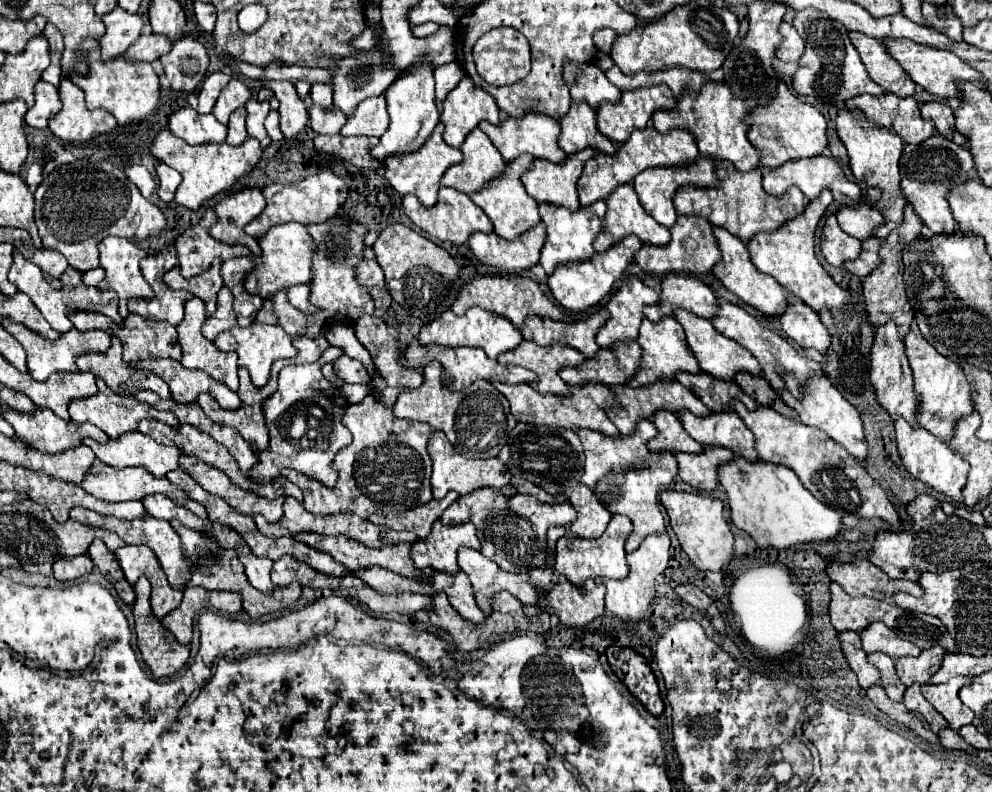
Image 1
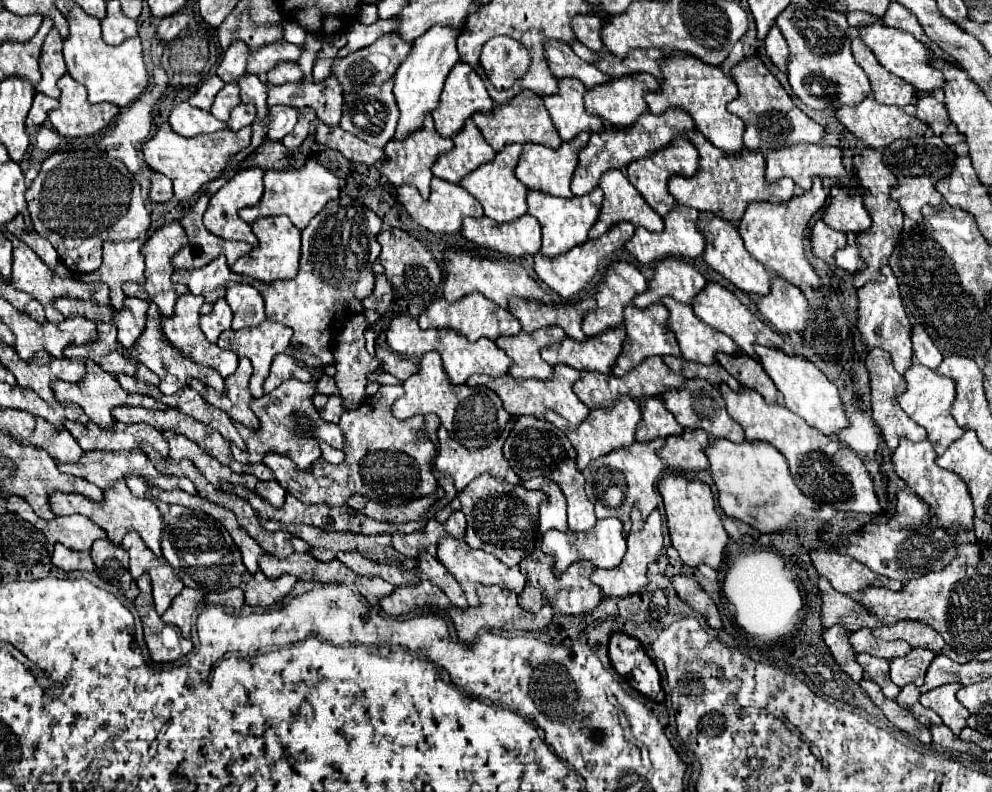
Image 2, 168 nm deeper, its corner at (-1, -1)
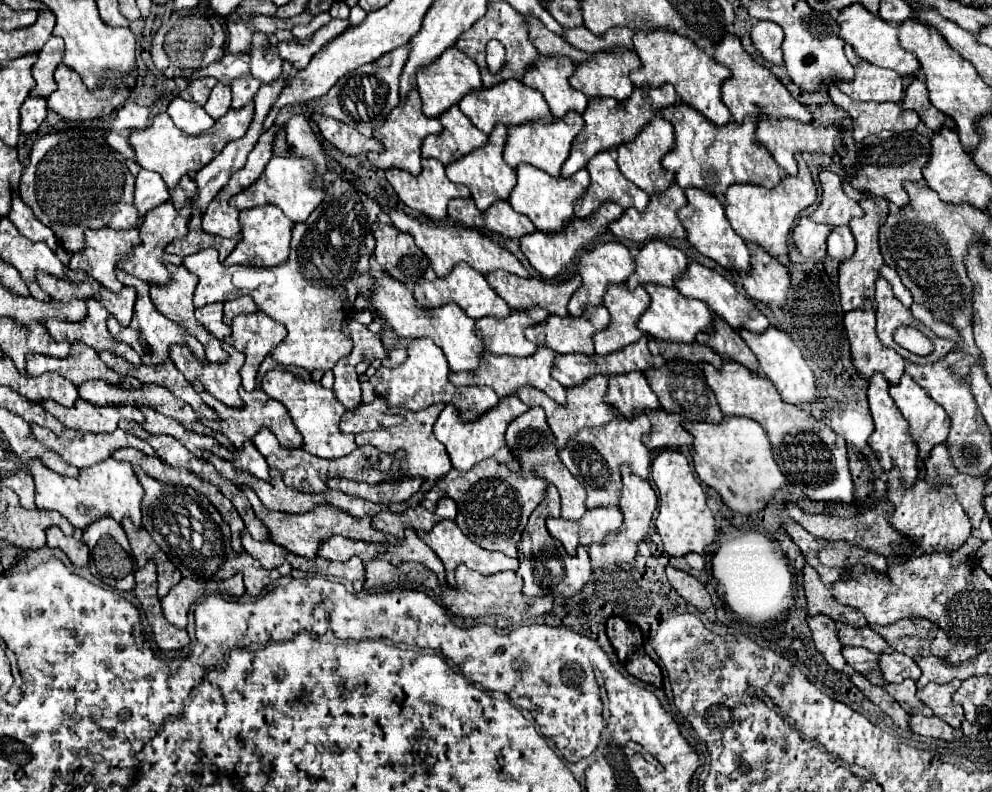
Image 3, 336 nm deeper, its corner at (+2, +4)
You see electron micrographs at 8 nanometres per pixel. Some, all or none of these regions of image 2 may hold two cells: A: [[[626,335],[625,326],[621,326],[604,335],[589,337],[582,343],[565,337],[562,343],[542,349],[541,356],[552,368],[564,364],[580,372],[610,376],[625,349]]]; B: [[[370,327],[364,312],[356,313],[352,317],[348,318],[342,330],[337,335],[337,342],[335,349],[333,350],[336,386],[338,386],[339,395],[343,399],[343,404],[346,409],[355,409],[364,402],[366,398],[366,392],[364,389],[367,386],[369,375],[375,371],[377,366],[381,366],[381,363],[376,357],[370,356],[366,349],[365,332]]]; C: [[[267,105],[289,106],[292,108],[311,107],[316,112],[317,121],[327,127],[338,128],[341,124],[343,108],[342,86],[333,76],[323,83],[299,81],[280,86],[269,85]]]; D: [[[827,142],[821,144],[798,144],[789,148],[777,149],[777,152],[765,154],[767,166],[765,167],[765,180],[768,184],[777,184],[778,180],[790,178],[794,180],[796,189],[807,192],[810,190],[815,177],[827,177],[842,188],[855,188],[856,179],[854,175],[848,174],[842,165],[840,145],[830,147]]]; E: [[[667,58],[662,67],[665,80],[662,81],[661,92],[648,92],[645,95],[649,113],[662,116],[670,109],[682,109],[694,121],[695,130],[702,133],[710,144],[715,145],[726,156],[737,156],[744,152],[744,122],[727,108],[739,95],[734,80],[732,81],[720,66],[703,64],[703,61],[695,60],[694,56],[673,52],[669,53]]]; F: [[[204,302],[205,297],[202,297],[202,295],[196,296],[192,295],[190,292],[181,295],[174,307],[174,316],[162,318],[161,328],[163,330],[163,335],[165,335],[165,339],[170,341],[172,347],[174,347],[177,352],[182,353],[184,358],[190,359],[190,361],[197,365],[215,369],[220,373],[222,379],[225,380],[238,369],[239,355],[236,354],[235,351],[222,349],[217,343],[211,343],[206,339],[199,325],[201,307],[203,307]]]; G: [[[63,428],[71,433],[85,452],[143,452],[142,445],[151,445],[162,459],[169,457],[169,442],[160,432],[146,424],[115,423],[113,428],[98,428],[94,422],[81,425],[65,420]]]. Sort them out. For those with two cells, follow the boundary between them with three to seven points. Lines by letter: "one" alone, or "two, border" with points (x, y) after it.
A: one
B: one
C: one
D: one
E: one
F: one
G: one

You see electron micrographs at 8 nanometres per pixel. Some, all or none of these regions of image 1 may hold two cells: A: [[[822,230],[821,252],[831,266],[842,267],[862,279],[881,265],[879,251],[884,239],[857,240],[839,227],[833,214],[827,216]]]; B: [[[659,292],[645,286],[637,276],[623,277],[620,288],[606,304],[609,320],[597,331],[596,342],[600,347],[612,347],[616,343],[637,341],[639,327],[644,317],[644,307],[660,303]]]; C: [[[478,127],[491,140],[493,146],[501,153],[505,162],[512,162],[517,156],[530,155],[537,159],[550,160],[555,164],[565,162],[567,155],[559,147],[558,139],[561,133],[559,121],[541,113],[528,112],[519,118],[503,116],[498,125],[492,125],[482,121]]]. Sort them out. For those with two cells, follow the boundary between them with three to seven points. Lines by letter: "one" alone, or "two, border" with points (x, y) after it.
A: two, border (861, 241), (858, 254), (853, 259), (847, 259), (842, 266)
B: one
C: one

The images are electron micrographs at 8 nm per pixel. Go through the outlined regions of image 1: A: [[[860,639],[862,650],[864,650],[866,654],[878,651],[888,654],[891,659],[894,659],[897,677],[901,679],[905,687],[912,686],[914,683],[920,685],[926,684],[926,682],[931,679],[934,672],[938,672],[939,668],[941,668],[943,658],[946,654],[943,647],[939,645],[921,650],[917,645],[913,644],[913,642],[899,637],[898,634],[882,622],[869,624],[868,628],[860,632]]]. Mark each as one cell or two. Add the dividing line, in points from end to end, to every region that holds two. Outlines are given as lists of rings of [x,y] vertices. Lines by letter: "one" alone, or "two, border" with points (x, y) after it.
A: two, border (921, 650), (916, 656), (905, 655), (894, 659)

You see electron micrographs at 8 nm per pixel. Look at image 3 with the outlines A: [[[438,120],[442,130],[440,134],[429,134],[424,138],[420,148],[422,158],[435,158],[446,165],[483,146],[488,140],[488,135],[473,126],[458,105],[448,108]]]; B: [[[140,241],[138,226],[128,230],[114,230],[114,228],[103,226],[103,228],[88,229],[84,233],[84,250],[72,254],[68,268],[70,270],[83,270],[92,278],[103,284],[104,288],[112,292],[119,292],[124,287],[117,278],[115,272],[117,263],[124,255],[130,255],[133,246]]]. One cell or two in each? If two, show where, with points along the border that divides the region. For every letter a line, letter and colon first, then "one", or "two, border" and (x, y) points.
A: one
B: one

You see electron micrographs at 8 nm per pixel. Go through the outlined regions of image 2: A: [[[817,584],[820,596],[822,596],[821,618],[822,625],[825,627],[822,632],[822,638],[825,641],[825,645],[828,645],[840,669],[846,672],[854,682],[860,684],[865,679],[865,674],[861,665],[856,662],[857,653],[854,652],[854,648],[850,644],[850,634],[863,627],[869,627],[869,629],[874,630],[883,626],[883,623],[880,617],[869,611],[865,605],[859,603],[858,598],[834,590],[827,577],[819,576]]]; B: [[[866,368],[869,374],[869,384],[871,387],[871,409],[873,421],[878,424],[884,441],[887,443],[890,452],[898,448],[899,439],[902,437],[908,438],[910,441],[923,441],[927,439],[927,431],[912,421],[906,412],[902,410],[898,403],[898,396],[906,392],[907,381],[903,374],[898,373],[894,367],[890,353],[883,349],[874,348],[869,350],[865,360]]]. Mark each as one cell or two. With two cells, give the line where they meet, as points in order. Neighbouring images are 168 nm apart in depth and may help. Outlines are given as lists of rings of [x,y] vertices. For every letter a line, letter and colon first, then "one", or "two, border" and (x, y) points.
A: two, border (825, 628), (839, 623), (850, 632)
B: one

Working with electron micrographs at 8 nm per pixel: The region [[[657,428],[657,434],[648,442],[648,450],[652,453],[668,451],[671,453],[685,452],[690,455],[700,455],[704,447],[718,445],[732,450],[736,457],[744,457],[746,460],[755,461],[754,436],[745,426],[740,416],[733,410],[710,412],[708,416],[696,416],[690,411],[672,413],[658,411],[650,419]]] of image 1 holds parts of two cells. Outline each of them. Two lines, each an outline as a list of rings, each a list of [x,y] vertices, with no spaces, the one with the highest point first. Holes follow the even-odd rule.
[[[684,410],[678,412],[677,417],[679,417],[683,428],[685,428],[689,436],[704,447],[718,445],[732,450],[737,458],[744,457],[749,461],[757,459],[757,456],[755,456],[754,436],[735,411],[710,412],[708,416],[696,416],[692,412]]]
[[[658,411],[650,421],[657,428],[656,436],[648,442],[648,450],[652,453],[668,451],[700,455],[700,452],[704,451],[704,446],[685,431],[677,413]]]

